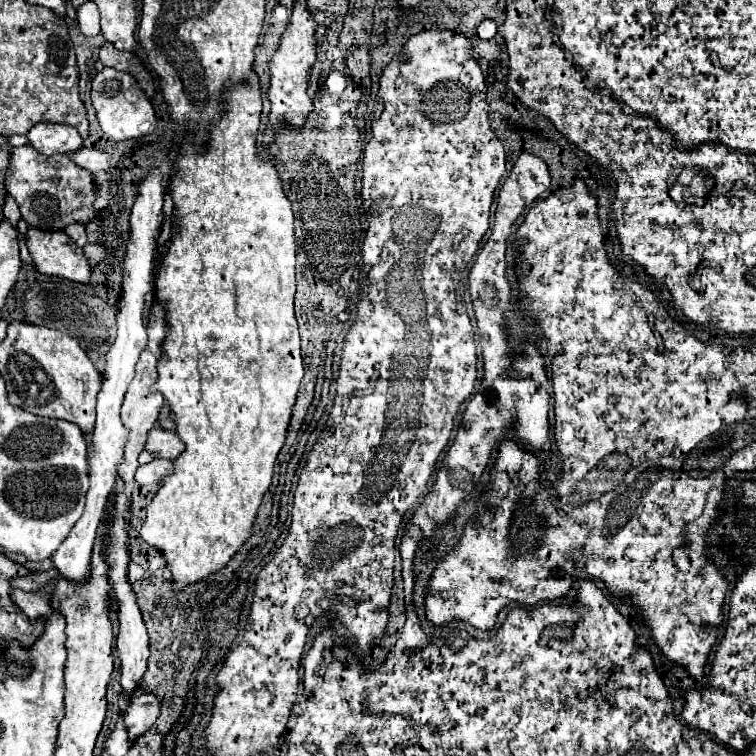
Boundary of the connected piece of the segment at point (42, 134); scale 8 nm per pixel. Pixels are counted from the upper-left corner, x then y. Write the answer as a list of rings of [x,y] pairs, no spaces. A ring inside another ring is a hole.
[[[37,123],[33,125],[33,129],[29,129],[27,139],[37,151],[47,157],[55,153],[73,153],[83,143],[77,129],[61,123]]]

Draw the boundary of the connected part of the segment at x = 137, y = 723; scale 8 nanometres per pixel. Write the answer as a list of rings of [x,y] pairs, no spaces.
[[[151,693],[133,695],[131,703],[127,705],[127,709],[121,715],[123,725],[129,733],[129,741],[149,731],[149,727],[155,723],[157,717],[159,717],[159,699],[155,695]]]

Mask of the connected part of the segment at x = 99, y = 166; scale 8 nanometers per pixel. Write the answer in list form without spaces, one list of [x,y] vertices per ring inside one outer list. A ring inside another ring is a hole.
[[[81,147],[77,153],[71,155],[71,159],[73,159],[75,165],[81,165],[83,169],[87,169],[87,171],[91,171],[91,173],[109,169],[109,159],[107,159],[107,155],[101,153],[101,151],[95,151],[95,149],[85,149],[85,147]]]

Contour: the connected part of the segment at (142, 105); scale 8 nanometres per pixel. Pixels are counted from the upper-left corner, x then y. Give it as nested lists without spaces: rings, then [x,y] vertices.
[[[105,67],[103,71],[99,71],[93,79],[91,99],[93,99],[93,107],[97,111],[97,121],[103,129],[103,133],[113,141],[145,137],[155,129],[157,119],[155,119],[153,105],[149,103],[147,95],[137,87],[135,77],[129,73],[115,71],[111,67]]]

